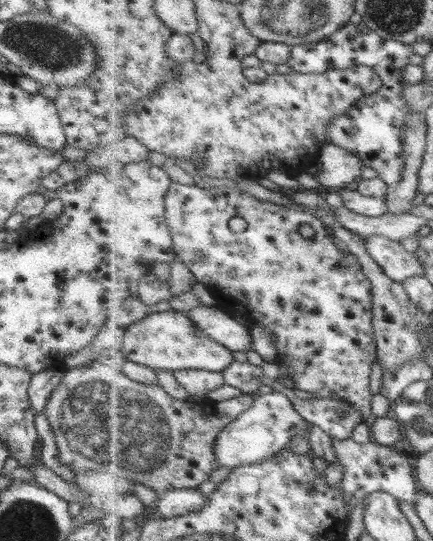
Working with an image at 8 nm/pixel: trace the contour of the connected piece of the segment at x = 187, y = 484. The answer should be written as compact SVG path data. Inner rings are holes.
M103 347L91 355L89 362L63 373L42 411L53 434L61 464L84 482L101 486L122 485L133 480L160 495L174 488L196 489L210 480L210 474L220 466L215 453L216 439L228 424L253 408L254 400L255 395L243 393L217 404L208 399L202 407L194 408L186 399L172 398L162 386L128 378L128 374L124 374L124 362L116 358L109 348Z

